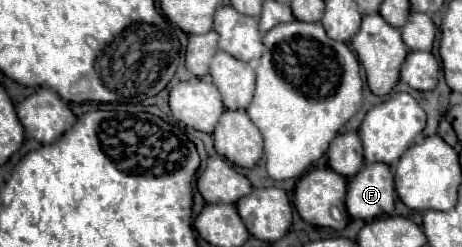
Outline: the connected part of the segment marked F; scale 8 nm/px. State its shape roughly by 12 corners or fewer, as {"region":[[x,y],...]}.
{"region":[[386,163],[364,165],[348,181],[346,211],[376,219],[394,211]]}

